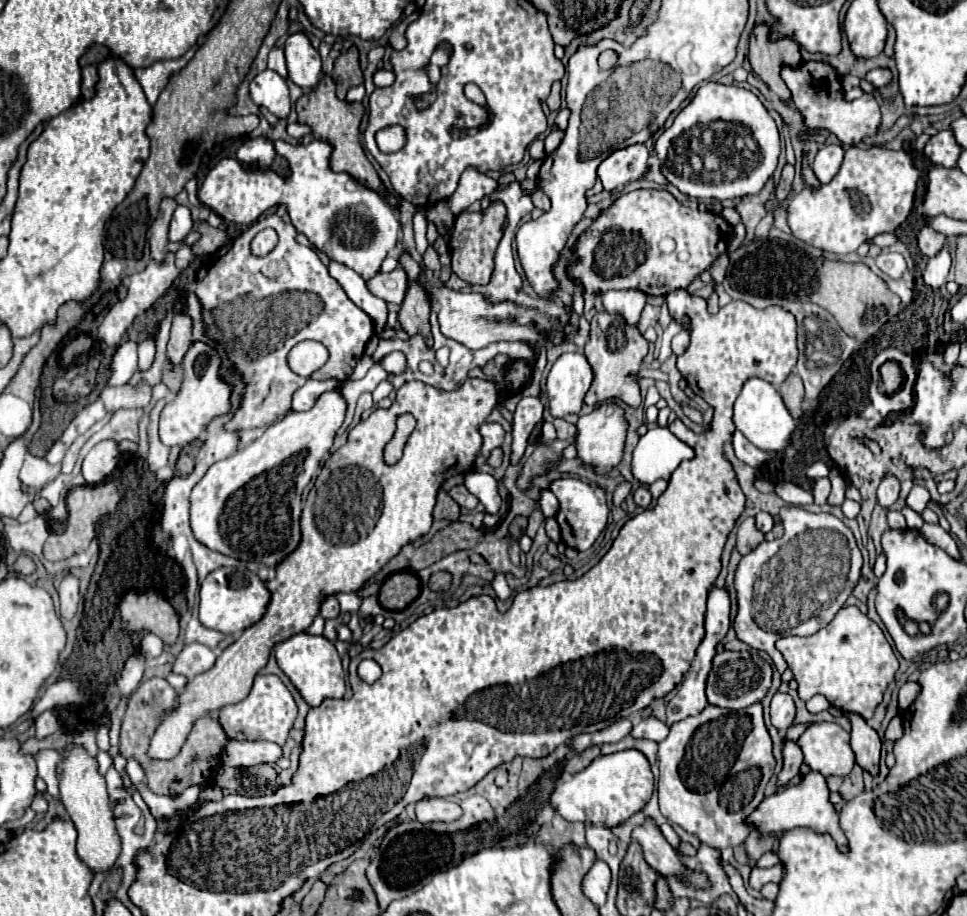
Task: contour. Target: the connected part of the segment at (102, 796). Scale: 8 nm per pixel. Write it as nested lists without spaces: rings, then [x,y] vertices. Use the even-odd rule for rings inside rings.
[[[68,747],[68,753],[62,757],[62,773],[60,773],[60,799],[72,819],[78,839],[76,839],[76,853],[84,865],[88,865],[94,873],[108,871],[118,855],[120,855],[120,837],[114,823],[112,805],[108,799],[108,792],[104,777],[98,775],[96,763],[92,757],[84,753],[80,747]]]

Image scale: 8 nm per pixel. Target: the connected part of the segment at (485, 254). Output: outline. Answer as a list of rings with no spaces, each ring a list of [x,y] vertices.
[[[492,203],[486,211],[480,213],[460,213],[450,231],[450,255],[452,255],[452,271],[470,285],[486,285],[490,281],[494,269],[494,253],[502,239],[502,231],[506,227],[506,209],[502,203]]]

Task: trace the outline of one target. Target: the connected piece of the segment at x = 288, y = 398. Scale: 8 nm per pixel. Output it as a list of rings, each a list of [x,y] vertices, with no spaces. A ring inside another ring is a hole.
[[[270,215],[212,253],[196,275],[194,291],[204,307],[208,335],[224,343],[246,381],[242,405],[226,425],[228,431],[272,425],[292,411],[292,395],[306,383],[306,377],[296,375],[286,361],[296,343],[314,339],[330,353],[326,365],[314,371],[312,379],[336,377],[348,381],[368,339],[374,335],[372,319],[346,297],[338,281],[328,277],[328,267],[316,251],[300,245],[294,235],[296,229],[292,225],[286,225],[278,215]],[[266,227],[278,233],[278,243],[272,253],[256,257],[250,251],[250,243]],[[250,299],[258,303],[250,303]]]

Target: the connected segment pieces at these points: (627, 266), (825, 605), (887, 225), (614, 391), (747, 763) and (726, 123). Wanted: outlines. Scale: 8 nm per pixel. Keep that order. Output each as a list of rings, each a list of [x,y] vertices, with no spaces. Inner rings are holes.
[[[636,189],[620,195],[608,209],[604,209],[594,223],[578,237],[574,245],[574,259],[568,267],[568,277],[582,293],[606,293],[610,289],[638,289],[646,295],[668,295],[676,289],[686,289],[694,277],[702,275],[722,253],[726,253],[730,223],[712,211],[698,211],[684,207],[668,191]]]
[[[788,505],[780,511],[780,519],[784,521],[782,541],[776,539],[772,543],[768,543],[768,541],[760,543],[752,553],[744,555],[742,561],[738,563],[738,569],[736,569],[738,615],[734,619],[734,631],[736,631],[740,641],[748,643],[754,649],[766,651],[772,657],[776,669],[780,673],[784,673],[786,661],[780,655],[780,651],[774,647],[774,641],[782,635],[814,635],[824,625],[828,625],[834,619],[834,615],[842,609],[842,605],[846,603],[846,599],[850,597],[852,589],[856,587],[856,583],[860,579],[862,553],[856,545],[856,539],[854,539],[852,531],[840,519],[836,519],[834,515],[810,513],[806,509]],[[758,577],[762,577],[762,585],[766,583],[766,591],[756,601],[754,585],[756,585]],[[754,609],[760,609],[760,619],[754,619]]]
[[[848,147],[844,155],[844,163],[838,171],[838,175],[826,183],[820,185],[820,189],[808,189],[804,187],[788,205],[788,225],[800,241],[828,251],[828,253],[854,253],[864,241],[870,241],[872,237],[880,233],[894,233],[898,225],[906,221],[906,217],[912,211],[914,205],[914,191],[916,191],[918,171],[912,163],[912,157],[904,151],[888,151],[884,147],[872,147],[872,149],[858,149]]]
[[[600,311],[590,321],[590,339],[584,347],[584,355],[594,371],[594,381],[590,391],[586,393],[584,403],[596,405],[608,399],[624,401],[630,407],[640,405],[640,387],[638,387],[638,371],[642,365],[642,359],[648,353],[648,341],[640,335],[636,327],[630,327],[624,323],[622,317],[610,315],[606,311]]]
[[[754,703],[754,705],[750,705],[750,707],[746,707],[746,709],[738,709],[738,711],[722,709],[722,707],[716,707],[716,705],[706,705],[706,709],[704,709],[702,713],[694,715],[694,717],[686,717],[686,719],[674,723],[674,725],[670,727],[668,737],[658,745],[658,761],[660,761],[658,799],[660,799],[660,811],[662,811],[662,815],[664,815],[668,821],[672,821],[672,823],[680,825],[682,829],[686,829],[688,833],[696,835],[704,845],[714,847],[714,849],[718,849],[718,851],[722,851],[722,849],[726,849],[726,847],[736,847],[736,845],[740,845],[740,843],[746,839],[746,835],[752,831],[752,827],[746,825],[744,821],[746,821],[748,813],[752,813],[752,811],[756,809],[756,805],[762,801],[766,783],[770,781],[770,777],[772,777],[772,773],[774,773],[774,767],[776,767],[776,761],[774,761],[774,755],[772,755],[772,739],[770,739],[770,733],[768,733],[768,729],[766,729],[766,725],[764,725],[762,705],[760,705],[760,703]],[[756,769],[760,771],[758,777],[754,777],[754,771],[756,771]]]
[[[704,83],[696,91],[694,99],[674,117],[672,127],[668,127],[654,143],[656,157],[664,163],[662,175],[678,187],[684,195],[696,199],[736,199],[746,195],[758,195],[766,181],[772,177],[778,153],[780,153],[780,139],[778,129],[766,107],[760,99],[736,85],[722,85],[722,83]]]

